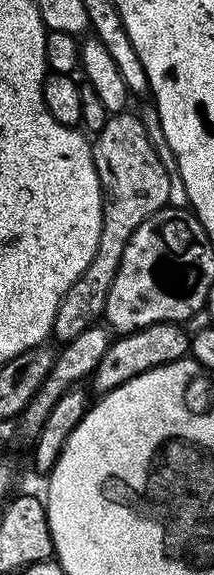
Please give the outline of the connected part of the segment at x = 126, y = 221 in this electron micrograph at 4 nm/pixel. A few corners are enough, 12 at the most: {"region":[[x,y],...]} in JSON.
{"region":[[108,116],[91,154],[101,239],[57,307],[53,337],[102,318],[133,231],[168,208],[142,119]]}

